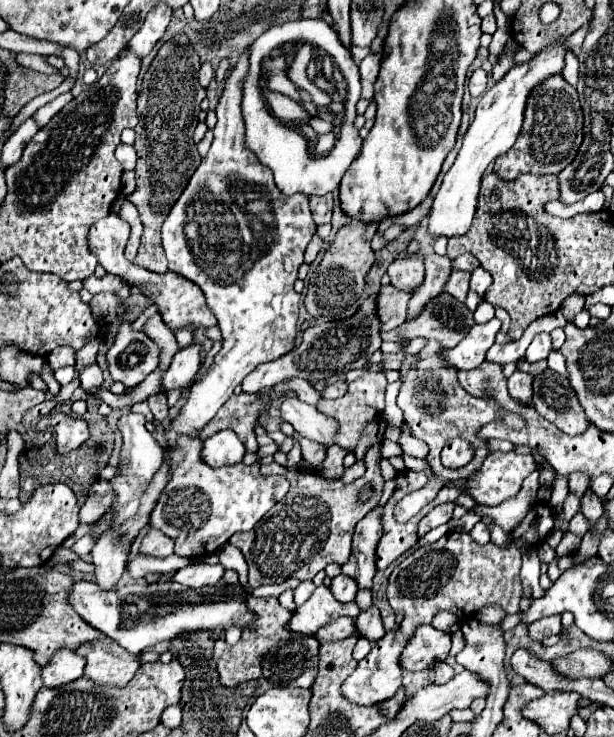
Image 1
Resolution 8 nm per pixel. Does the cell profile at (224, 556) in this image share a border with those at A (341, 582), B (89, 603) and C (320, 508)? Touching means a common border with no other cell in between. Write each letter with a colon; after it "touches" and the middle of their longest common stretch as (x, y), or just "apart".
A: apart
B: touches (243, 588)
C: touches (244, 560)

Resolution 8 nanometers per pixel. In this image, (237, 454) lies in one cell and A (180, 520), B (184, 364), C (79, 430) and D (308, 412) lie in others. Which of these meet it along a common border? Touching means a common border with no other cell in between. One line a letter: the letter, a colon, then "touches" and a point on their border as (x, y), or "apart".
A: touches (210, 465)
B: apart
C: apart
D: apart

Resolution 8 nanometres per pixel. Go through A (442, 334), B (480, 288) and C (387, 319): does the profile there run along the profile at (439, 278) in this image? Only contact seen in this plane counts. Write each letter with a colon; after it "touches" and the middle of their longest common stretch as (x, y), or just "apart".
A: touches (424, 307)
B: apart
C: touches (407, 307)

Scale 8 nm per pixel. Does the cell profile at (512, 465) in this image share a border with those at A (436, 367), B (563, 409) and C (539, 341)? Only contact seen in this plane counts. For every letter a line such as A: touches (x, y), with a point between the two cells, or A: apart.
A: touches (479, 468)
B: apart
C: apart

